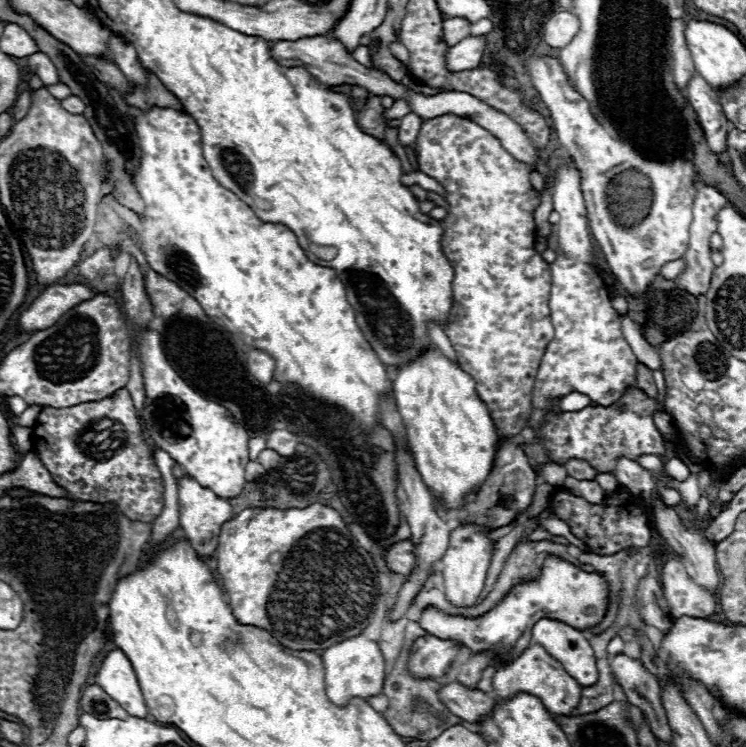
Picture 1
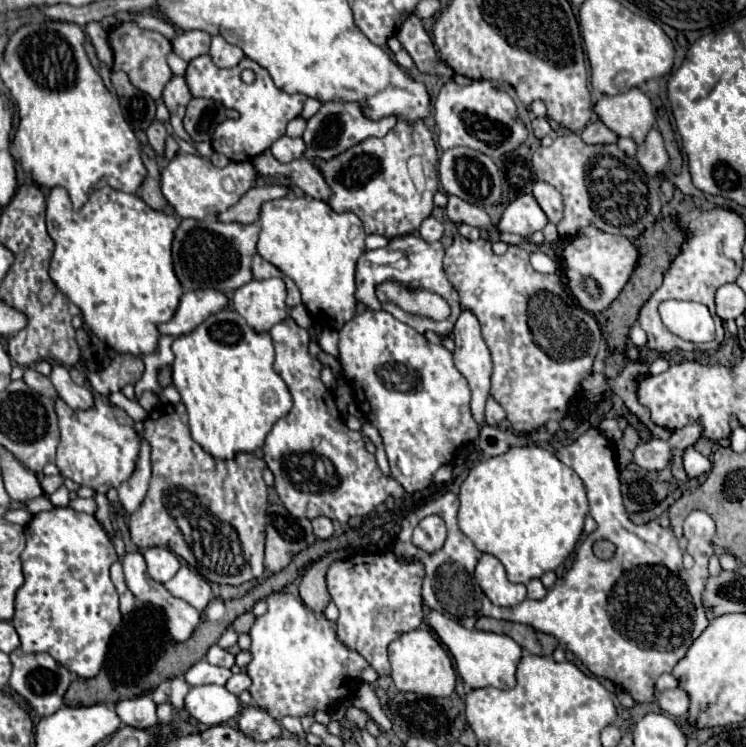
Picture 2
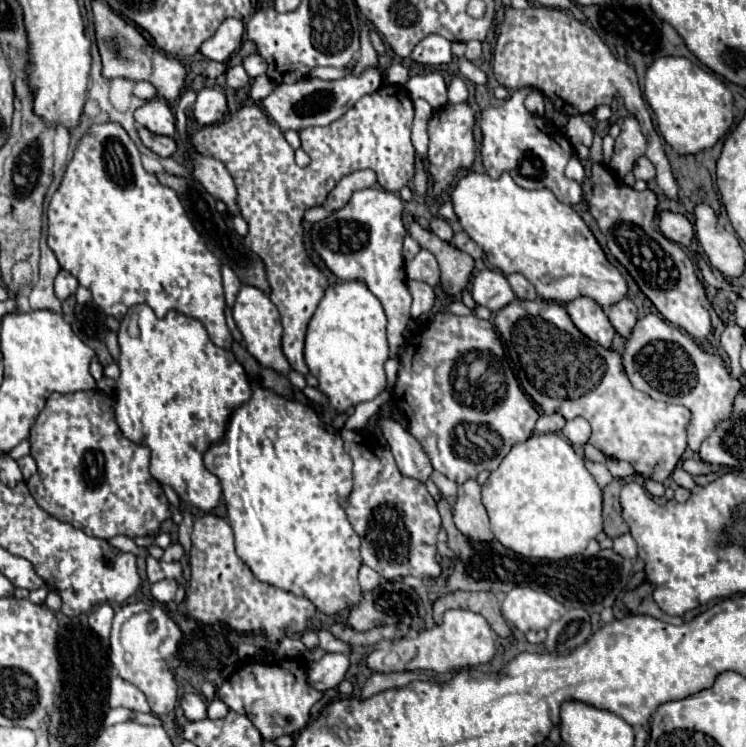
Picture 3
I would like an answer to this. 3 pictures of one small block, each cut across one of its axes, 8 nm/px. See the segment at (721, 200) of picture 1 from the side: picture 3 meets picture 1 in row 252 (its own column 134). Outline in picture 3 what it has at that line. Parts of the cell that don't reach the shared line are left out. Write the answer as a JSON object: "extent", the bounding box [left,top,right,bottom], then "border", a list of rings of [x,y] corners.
{"extent":[108,676,150,712],"border":[[[120,676],[110,678],[110,692],[108,692],[108,706],[110,708],[130,708],[136,712],[150,712],[146,696],[128,680]]]}

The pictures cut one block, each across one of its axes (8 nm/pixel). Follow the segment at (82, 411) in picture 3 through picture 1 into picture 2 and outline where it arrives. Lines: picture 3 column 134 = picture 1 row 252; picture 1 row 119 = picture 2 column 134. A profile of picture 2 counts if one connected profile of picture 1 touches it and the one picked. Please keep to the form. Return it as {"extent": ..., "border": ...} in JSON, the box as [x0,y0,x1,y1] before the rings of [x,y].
{"extent":[56,396,140,494],"border":[[[96,396],[94,406],[96,408],[82,412],[72,410],[62,400],[56,400],[56,414],[60,426],[56,466],[60,468],[60,474],[64,478],[70,478],[80,486],[90,486],[94,492],[106,494],[110,486],[118,486],[134,472],[140,450],[140,438],[134,432],[134,420],[122,408],[112,406],[100,396]]]}

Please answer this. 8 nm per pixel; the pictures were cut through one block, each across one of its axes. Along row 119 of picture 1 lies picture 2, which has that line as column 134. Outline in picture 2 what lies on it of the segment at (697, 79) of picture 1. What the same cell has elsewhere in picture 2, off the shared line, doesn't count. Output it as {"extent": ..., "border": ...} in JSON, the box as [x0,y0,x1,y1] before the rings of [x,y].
{"extent":[114,694,158,728],"border":[[[146,694],[132,698],[132,700],[120,700],[114,706],[114,710],[120,716],[122,724],[128,724],[134,728],[150,728],[150,726],[158,724],[156,704]]]}

